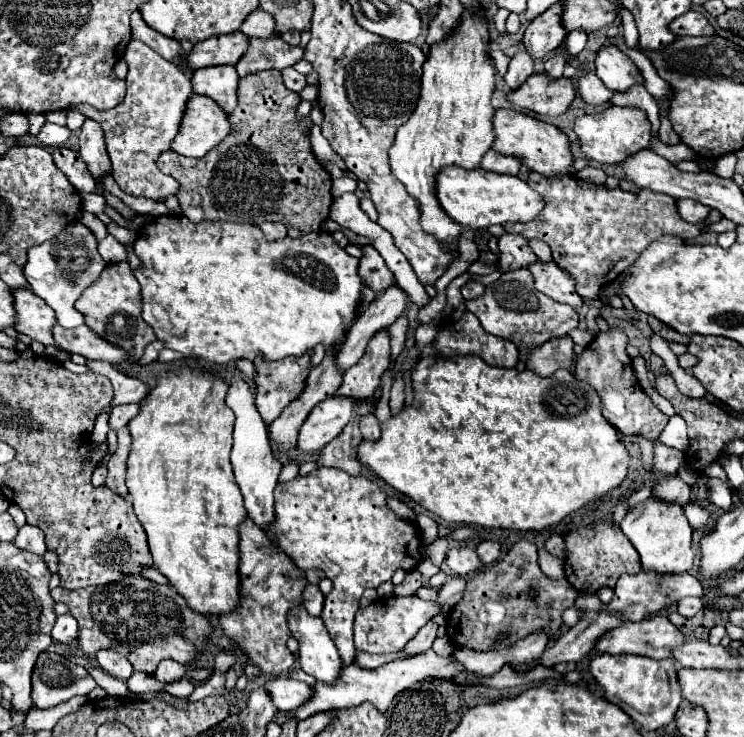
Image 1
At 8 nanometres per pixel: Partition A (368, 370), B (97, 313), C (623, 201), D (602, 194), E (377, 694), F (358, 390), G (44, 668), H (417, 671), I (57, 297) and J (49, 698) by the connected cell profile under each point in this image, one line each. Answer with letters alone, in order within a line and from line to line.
A F
B
C D
E H
G J
I

